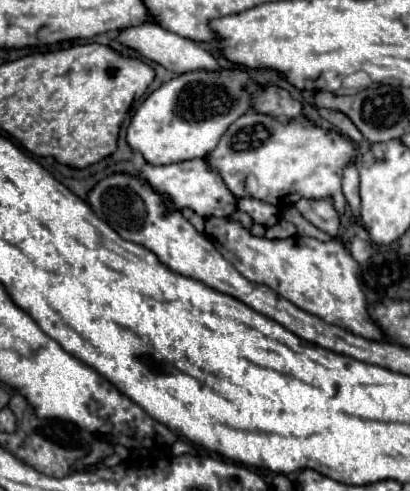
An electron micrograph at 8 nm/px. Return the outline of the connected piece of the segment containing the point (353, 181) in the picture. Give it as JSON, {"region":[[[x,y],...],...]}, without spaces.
{"region":[[[349,162],[343,170],[343,194],[345,200],[349,202],[349,206],[353,208],[353,214],[357,216],[357,224],[361,224],[359,220],[359,174],[353,162]]]}

